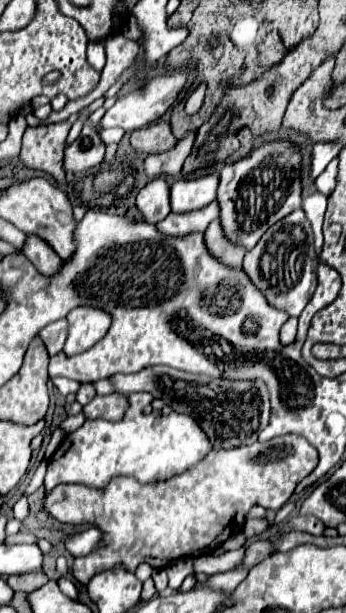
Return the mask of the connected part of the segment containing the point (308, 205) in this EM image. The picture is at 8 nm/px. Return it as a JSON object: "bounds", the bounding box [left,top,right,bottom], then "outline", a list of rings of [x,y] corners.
{"bounds":[302,193,326,257],"outline":[[[314,193],[314,195],[306,197],[302,201],[302,209],[306,213],[306,219],[312,225],[314,245],[316,245],[316,253],[320,257],[320,253],[322,253],[322,217],[324,217],[324,211],[326,211],[326,195]]]}

